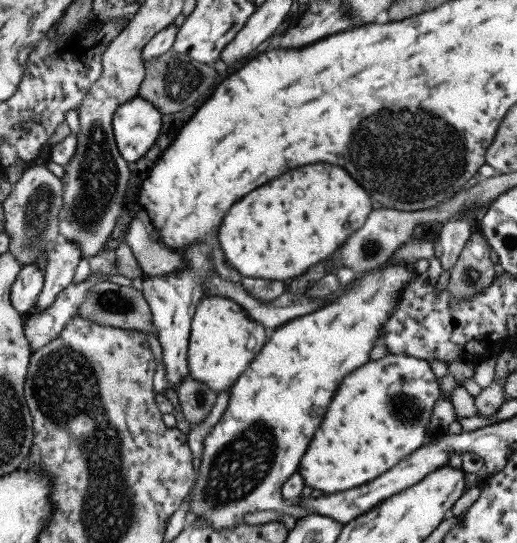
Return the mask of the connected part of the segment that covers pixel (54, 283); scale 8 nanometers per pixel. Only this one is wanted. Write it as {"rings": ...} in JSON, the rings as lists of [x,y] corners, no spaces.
{"rings":[[[58,240],[44,256],[46,261],[43,269],[43,286],[31,312],[48,308],[56,295],[72,283],[77,264],[82,259],[82,252],[75,243]]]}

